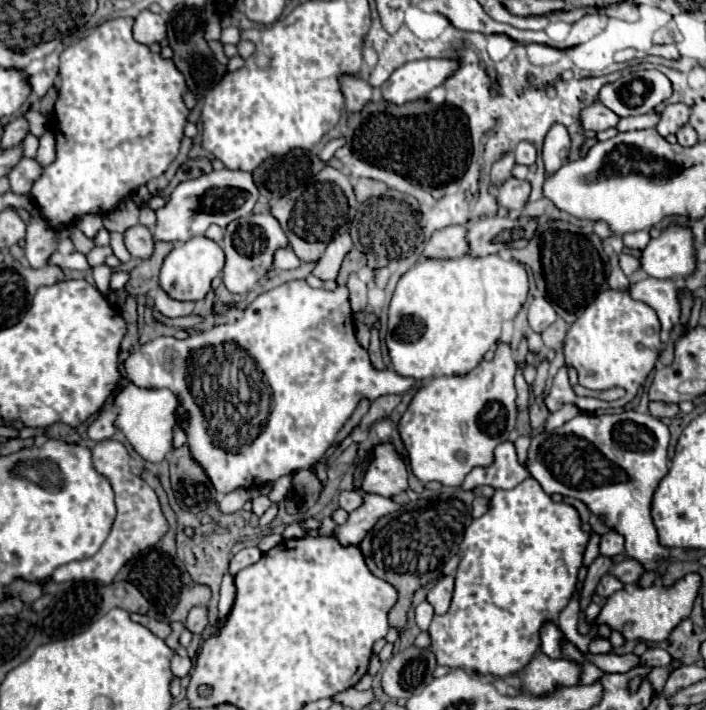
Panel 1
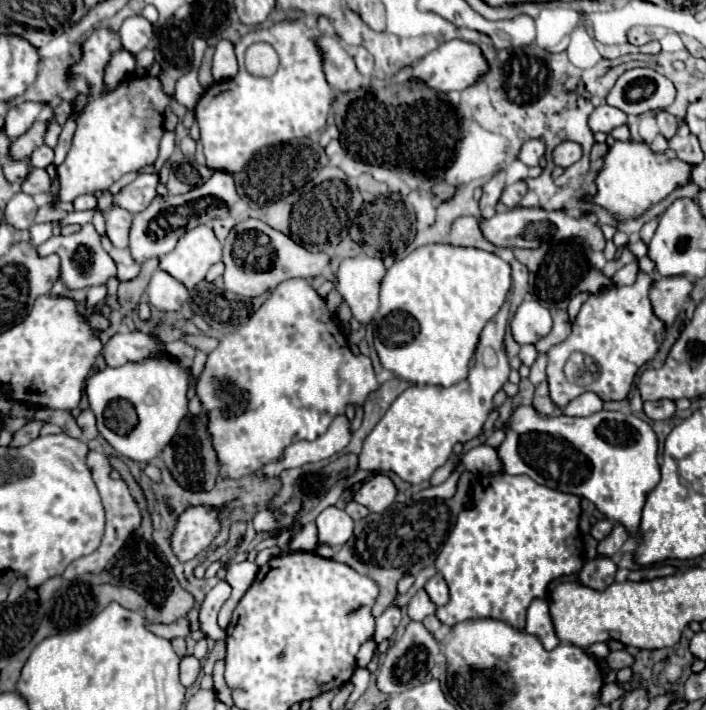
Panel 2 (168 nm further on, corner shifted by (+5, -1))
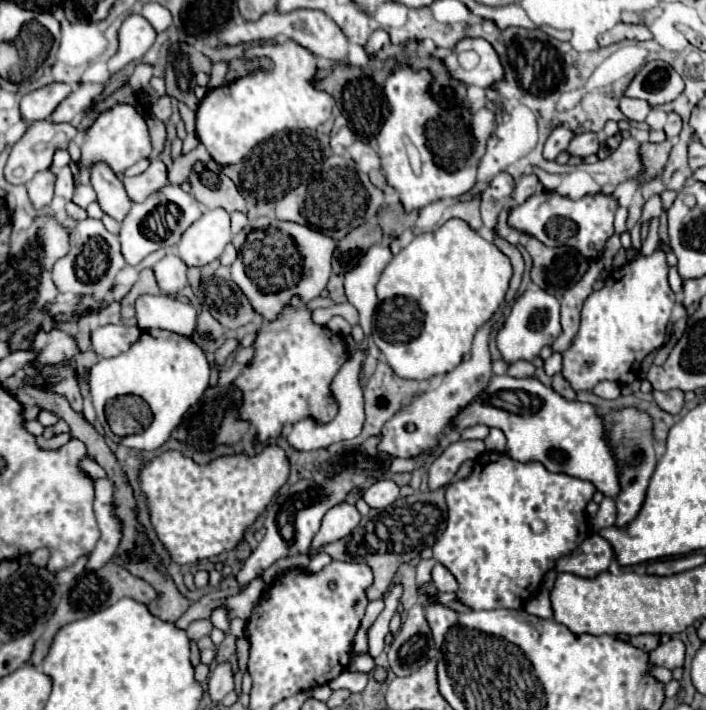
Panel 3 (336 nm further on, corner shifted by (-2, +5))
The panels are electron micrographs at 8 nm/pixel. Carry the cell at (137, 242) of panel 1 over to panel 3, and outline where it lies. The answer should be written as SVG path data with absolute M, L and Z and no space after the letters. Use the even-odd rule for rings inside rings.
M103 162L93 164L89 168L89 174L91 174L91 186L97 194L101 210L121 222L131 208L131 200L123 188L121 180Z

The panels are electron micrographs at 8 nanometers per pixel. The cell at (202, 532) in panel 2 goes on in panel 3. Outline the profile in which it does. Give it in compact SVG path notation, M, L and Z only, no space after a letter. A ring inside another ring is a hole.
M277 444L265 446L259 454L231 454L211 460L211 464L195 464L189 456L183 456L179 450L167 450L141 464L137 472L139 488L145 494L149 520L157 532L157 538L163 542L171 560L177 564L193 564L199 560L215 558L221 552L229 552L243 542L245 530L261 516L275 492L289 478L289 460L285 450Z

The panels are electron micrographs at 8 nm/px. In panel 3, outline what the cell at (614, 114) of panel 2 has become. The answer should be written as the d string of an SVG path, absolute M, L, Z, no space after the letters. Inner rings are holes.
M621 98L621 112L635 122L643 122L647 114L651 112L651 106L647 100L637 100L637 98Z

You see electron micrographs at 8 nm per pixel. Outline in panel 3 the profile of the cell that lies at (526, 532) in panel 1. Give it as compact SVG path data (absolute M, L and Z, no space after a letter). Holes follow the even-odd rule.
M485 452L475 460L469 478L447 486L447 526L433 544L433 558L441 562L459 582L457 598L473 610L513 608L521 610L527 598L537 592L555 560L569 554L589 536L585 506L593 498L595 486L567 474L553 474L543 464L511 460L503 452Z

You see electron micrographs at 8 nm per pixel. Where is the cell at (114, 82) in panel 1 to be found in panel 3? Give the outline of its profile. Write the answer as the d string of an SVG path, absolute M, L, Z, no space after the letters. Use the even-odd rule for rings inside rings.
M119 104L103 112L91 126L89 140L81 148L81 164L89 168L95 162L107 162L113 168L113 172L123 172L129 166L133 166L139 158L145 158L149 154L151 154L151 140L145 120L133 110L133 106Z

